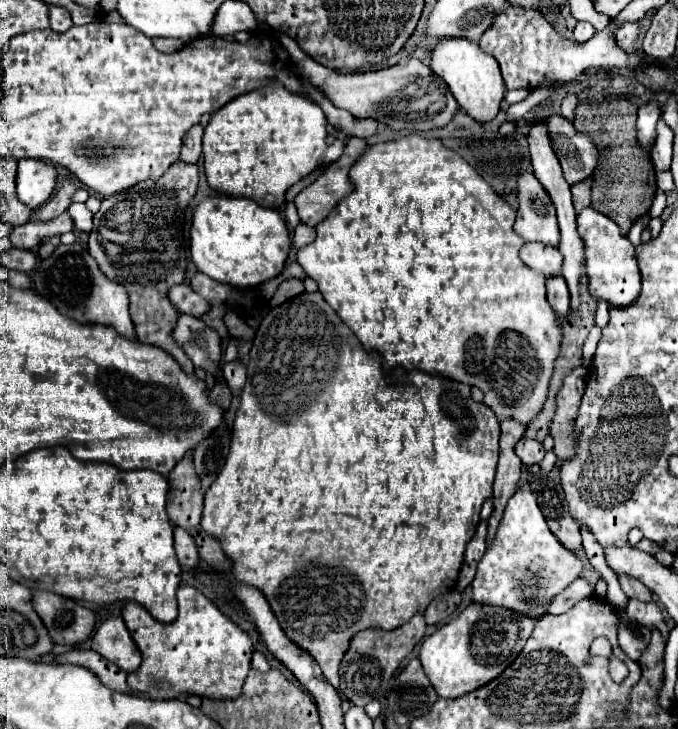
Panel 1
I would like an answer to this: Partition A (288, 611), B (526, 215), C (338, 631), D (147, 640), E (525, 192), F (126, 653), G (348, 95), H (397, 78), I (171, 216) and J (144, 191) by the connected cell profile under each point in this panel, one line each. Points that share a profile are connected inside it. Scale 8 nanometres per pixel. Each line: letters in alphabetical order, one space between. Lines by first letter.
A C
B E
D
F
G H
I J

